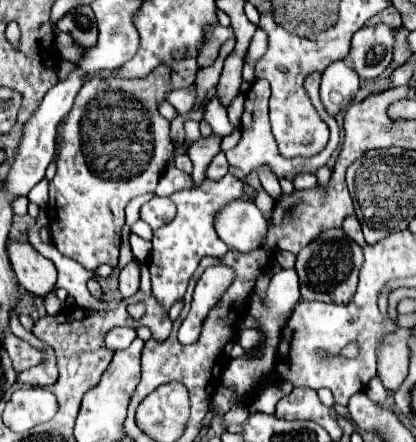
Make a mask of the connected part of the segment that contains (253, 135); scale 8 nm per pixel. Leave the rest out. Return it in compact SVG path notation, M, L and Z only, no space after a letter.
M310 73L304 81L304 87L312 99L312 103L316 103L316 111L320 113L322 121L330 127L330 139L326 143L326 147L320 151L320 155L314 155L314 159L286 159L280 155L278 147L276 147L276 141L274 141L274 135L270 131L270 121L268 121L268 99L270 99L270 83L266 79L258 79L250 91L246 93L246 103L244 103L244 115L242 115L242 123L240 123L240 141L234 149L228 151L228 163L232 167L246 167L244 173L252 173L252 169L256 171L258 167L262 165L270 165L272 171L278 175L278 177L288 177L292 179L294 175L298 173L316 173L318 167L326 165L326 161L330 159L332 151L338 147L338 125L336 125L336 119L322 107L322 101L320 101L320 95L318 95L318 89L320 89L320 73Z

